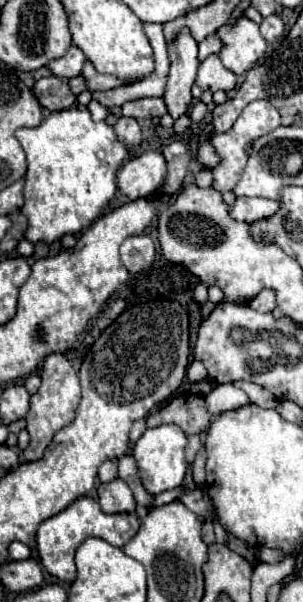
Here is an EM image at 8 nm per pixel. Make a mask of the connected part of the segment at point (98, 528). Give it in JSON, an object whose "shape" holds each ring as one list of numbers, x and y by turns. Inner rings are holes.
{"shape":[[79,497,67,509,45,519,39,525,39,529,35,533,35,549,37,549,37,555,39,555,43,569,47,573,55,575,59,581,71,583,77,575,73,557,75,557,75,551,81,545,81,541,85,541,85,537,101,537,101,539,109,541,111,545,123,547,137,531,139,531,139,517,135,513,107,515,99,509,99,503,95,499]]}

